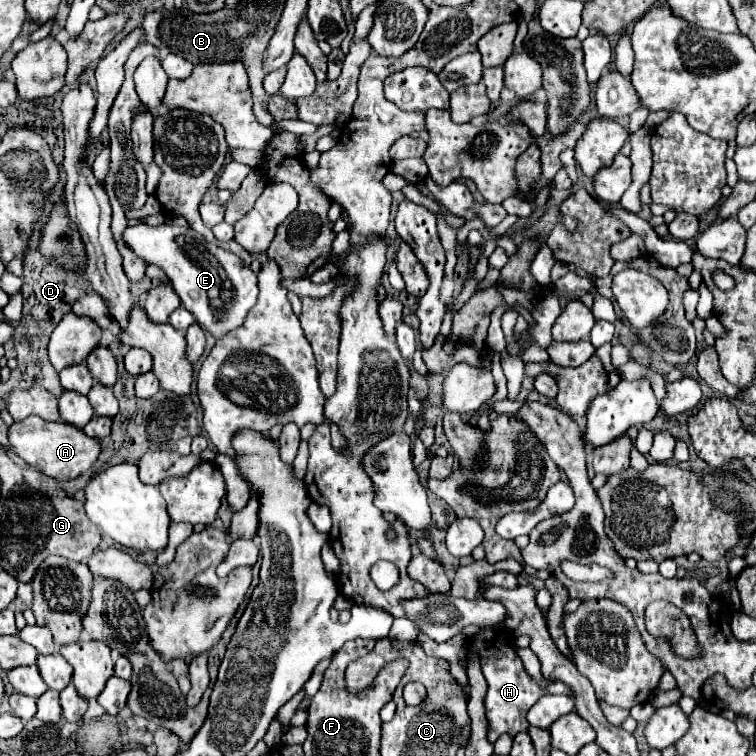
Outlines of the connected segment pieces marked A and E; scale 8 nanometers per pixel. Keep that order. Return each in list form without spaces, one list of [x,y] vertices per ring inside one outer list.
[[[36,415],[24,419],[22,423],[12,423],[8,429],[10,451],[18,455],[28,465],[38,467],[44,475],[56,481],[70,481],[82,473],[86,473],[102,453],[102,443],[96,437],[88,437],[76,425],[68,425],[66,421],[44,421]]]
[[[166,223],[158,227],[136,225],[126,229],[124,241],[146,263],[156,265],[166,273],[166,277],[172,281],[176,295],[182,301],[182,307],[188,309],[194,315],[196,323],[204,331],[212,333],[216,341],[236,329],[240,323],[244,323],[244,317],[256,305],[256,273],[250,271],[240,257],[214,243],[204,241],[200,233],[188,227],[172,227]]]

